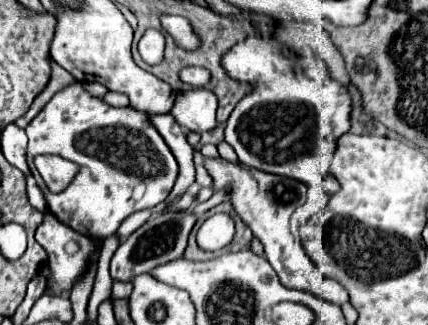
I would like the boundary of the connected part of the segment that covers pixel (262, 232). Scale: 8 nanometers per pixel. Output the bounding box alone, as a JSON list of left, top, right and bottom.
[204,158,349,306]

